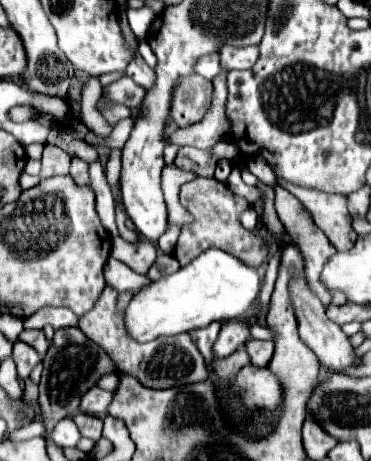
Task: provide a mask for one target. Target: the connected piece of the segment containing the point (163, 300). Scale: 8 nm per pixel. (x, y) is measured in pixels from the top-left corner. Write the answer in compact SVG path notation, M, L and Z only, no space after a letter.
M209 248L175 274L165 276L135 294L125 310L125 324L137 342L149 342L159 336L191 332L211 322L241 320L249 312L259 290L261 276L257 268L243 264L223 250Z

